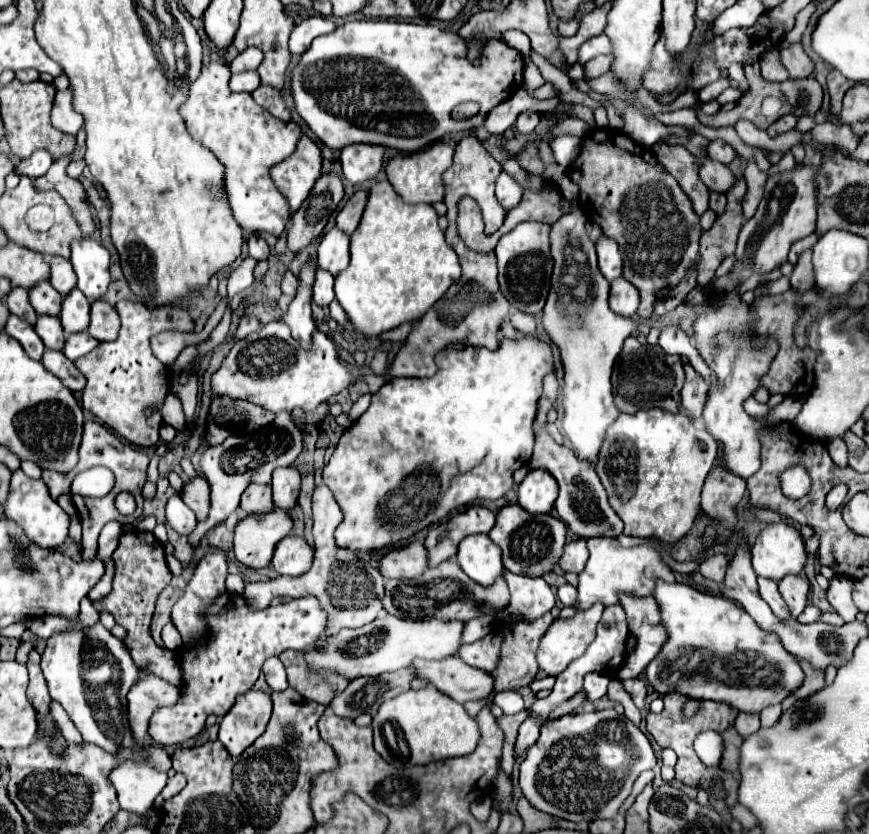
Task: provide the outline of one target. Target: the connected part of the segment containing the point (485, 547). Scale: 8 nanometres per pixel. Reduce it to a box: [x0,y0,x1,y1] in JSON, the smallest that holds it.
[458,534,502,586]

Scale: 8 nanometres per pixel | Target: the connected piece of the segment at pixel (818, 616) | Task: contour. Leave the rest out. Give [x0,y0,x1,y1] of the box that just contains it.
[798,604,822,624]

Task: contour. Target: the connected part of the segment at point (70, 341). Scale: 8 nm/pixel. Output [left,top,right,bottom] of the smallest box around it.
[64,332,98,360]

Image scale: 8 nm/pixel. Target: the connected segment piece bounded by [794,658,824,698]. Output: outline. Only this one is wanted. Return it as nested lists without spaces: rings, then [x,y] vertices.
[[[796,658],[796,660],[802,666],[806,678],[804,678],[802,686],[798,690],[794,690],[794,696],[796,698],[806,698],[806,696],[818,692],[820,688],[824,688],[824,672],[818,670],[818,668],[814,668],[808,660],[802,660],[802,658]]]

